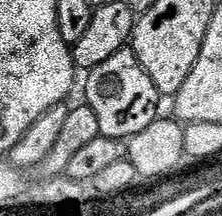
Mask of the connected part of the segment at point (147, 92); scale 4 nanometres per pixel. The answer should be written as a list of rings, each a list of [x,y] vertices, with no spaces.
[[[134,46],[123,50],[119,58],[107,62],[103,70],[92,73],[89,80],[88,103],[103,118],[106,133],[111,136],[138,136],[151,122],[159,119],[157,100],[159,93],[155,81],[151,78],[151,70],[147,70],[147,62],[143,62],[140,47]]]

